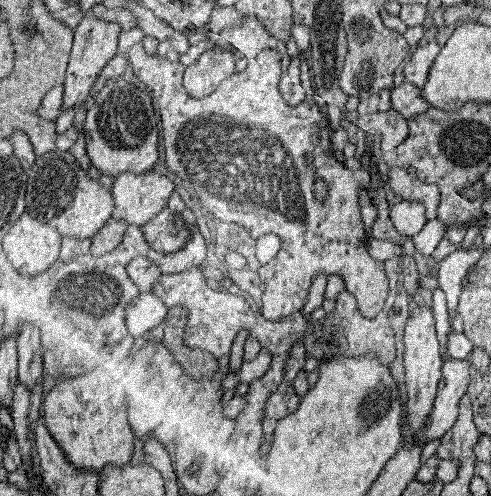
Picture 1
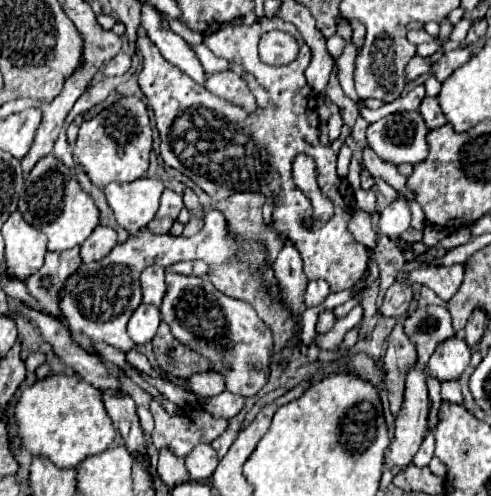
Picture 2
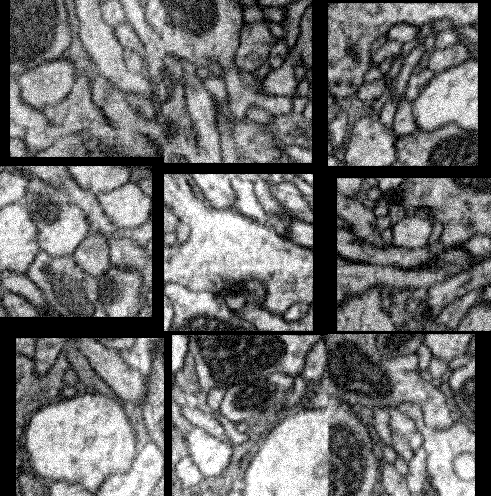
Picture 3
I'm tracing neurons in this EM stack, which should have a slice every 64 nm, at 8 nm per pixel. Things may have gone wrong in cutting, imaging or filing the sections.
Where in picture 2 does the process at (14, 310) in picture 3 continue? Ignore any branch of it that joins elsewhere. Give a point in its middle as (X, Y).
(12, 372)

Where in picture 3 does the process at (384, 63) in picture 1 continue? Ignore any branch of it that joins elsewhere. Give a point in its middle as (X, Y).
(337, 38)

